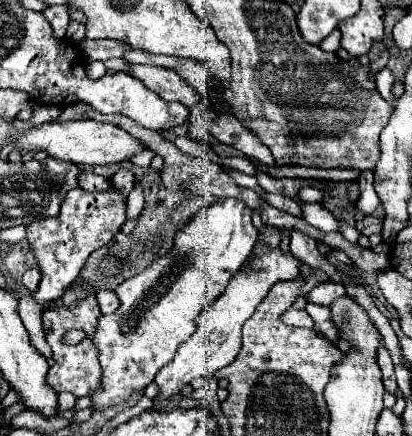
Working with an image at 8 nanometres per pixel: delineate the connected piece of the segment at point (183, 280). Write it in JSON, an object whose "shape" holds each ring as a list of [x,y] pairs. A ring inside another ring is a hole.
{"shape":[[[217,198],[175,234],[173,246],[167,254],[159,256],[143,272],[123,280],[117,286],[115,294],[121,302],[117,312],[103,314],[97,322],[95,334],[91,336],[99,350],[101,362],[101,388],[91,394],[91,410],[105,410],[127,402],[133,392],[143,390],[149,382],[153,382],[155,374],[173,360],[177,348],[195,332],[195,320],[199,312],[203,312],[205,306],[223,294],[229,280],[249,258],[257,242],[257,228],[251,222],[251,214],[253,210],[241,198]]]}

